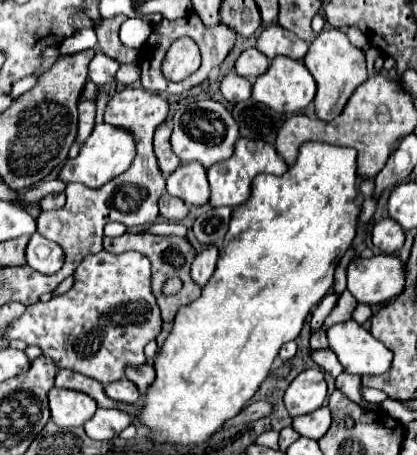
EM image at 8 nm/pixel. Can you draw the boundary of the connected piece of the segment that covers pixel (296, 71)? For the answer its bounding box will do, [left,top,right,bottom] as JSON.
[252,57,316,113]

